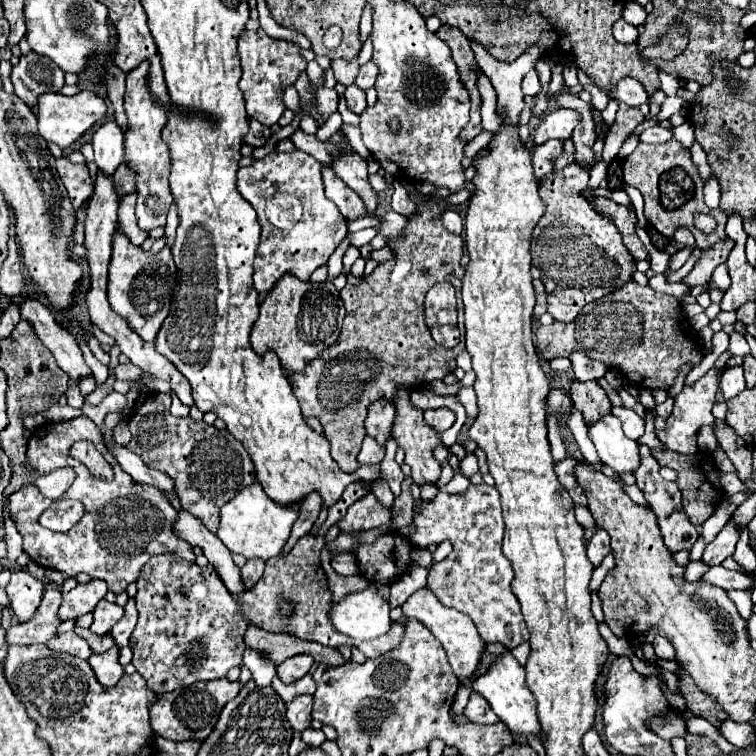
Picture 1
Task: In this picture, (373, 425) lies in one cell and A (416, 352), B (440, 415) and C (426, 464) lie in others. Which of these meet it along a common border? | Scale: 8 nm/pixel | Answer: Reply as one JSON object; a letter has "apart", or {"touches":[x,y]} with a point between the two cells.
{"A":{"touches":[368,412]},"B":"apart","C":{"touches":[394,420]}}

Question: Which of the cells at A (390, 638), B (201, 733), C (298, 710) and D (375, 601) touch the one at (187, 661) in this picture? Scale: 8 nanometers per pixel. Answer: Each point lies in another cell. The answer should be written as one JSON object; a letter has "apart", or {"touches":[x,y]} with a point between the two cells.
{"A":{"touches":[243,613]},"B":{"touches":[190,684]},"C":"apart","D":"apart"}

